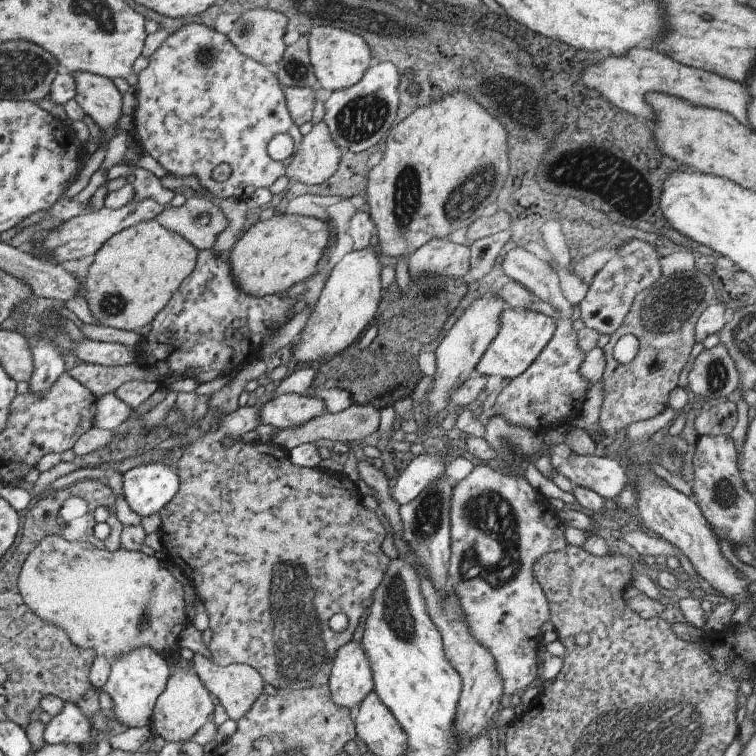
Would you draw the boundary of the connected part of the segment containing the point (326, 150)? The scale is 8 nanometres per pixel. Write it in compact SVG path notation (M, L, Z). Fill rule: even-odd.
M323 120L314 125L309 134L302 137L300 148L290 158L286 176L294 182L319 186L334 176L344 150L332 142Z

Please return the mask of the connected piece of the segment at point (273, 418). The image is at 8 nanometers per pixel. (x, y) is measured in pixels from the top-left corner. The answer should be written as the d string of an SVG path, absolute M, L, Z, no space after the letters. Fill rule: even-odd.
M298 393L272 396L260 410L262 424L270 424L280 431L299 427L327 412L322 399Z

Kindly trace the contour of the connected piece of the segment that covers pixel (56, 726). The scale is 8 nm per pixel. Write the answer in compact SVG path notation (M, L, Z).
M65 702L44 730L44 740L48 745L72 743L92 749L96 739L96 732L73 702Z

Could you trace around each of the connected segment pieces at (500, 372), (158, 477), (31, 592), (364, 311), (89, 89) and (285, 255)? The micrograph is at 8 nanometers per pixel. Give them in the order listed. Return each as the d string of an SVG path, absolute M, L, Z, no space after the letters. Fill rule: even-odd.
M515 307L504 309L500 315L498 332L476 365L476 372L485 377L492 375L513 379L520 376L550 342L557 327L555 321L546 314L525 308L524 310L516 310Z
M160 461L133 467L123 474L122 486L123 496L136 514L142 517L154 514L177 494L176 465Z
M43 535L23 562L18 584L23 601L41 619L62 627L70 642L79 649L93 651L94 659L104 656L112 664L131 650L150 647L164 657L172 669L184 664L178 654L181 632L190 624L184 611L184 589L168 571L167 562L155 555L129 551L122 546L111 552L90 544L86 539L68 542L59 535ZM174 654L179 656L176 661Z
M372 246L346 254L328 276L307 325L295 338L292 358L296 365L302 362L318 364L324 358L335 357L347 349L377 314L381 303L380 257Z
M78 72L73 75L77 90L75 99L80 108L98 124L103 140L110 141L121 131L118 120L122 116L122 95L113 79L94 73Z
M278 212L266 220L259 220L243 231L229 251L229 263L239 287L256 296L284 292L296 283L315 275L316 264L331 242L331 226L321 215Z

